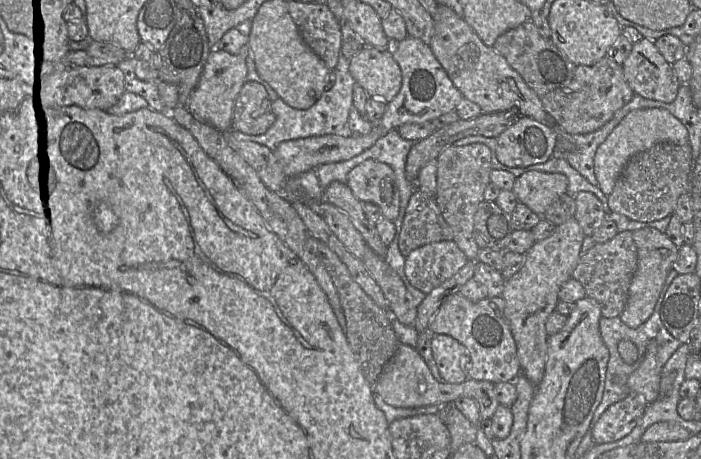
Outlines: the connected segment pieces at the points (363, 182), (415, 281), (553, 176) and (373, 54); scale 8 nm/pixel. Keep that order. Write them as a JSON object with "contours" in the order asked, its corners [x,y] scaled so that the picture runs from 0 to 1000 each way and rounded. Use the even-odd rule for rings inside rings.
{"contours":[[[[522,349],[498,375],[494,403],[514,440],[539,447],[549,477],[562,481],[568,473],[571,418],[555,359]]],[[[645,525],[599,536],[578,562],[578,599],[588,623],[611,643],[650,597],[666,571],[660,547]]],[[[757,370],[736,386],[730,418],[740,440],[775,471],[799,427],[809,420],[809,405],[805,379]]],[[[522,100],[515,111],[499,129],[498,157],[509,183],[512,183],[529,211],[541,214],[546,220],[556,222],[571,198],[573,187],[573,157],[568,137],[559,122],[556,100],[555,109],[542,109],[535,102]]]]}

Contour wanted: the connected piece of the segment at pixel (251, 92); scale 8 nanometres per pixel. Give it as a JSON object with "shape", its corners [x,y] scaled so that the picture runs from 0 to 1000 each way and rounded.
{"shape":[[[352,174],[335,218],[330,281],[367,296],[378,292],[391,266],[392,251],[378,192]]]}

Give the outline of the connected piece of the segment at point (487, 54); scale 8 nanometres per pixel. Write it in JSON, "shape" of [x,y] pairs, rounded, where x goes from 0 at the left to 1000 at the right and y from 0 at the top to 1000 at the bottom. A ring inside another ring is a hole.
{"shape":[[[625,9],[618,44],[619,70],[613,87],[618,118],[659,209],[679,224],[686,235],[686,248],[710,242],[738,242],[745,253],[756,255],[770,268],[780,268],[782,246],[776,240],[770,211],[749,181],[742,161],[726,142],[716,120],[686,89],[660,37],[655,37],[645,17]]]}

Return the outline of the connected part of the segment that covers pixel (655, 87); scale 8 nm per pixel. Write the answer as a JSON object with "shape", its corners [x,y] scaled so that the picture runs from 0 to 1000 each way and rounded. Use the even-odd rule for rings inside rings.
{"shape":[[[917,81],[904,94],[886,144],[890,168],[906,205],[947,224],[963,218],[970,181],[933,89]]]}

